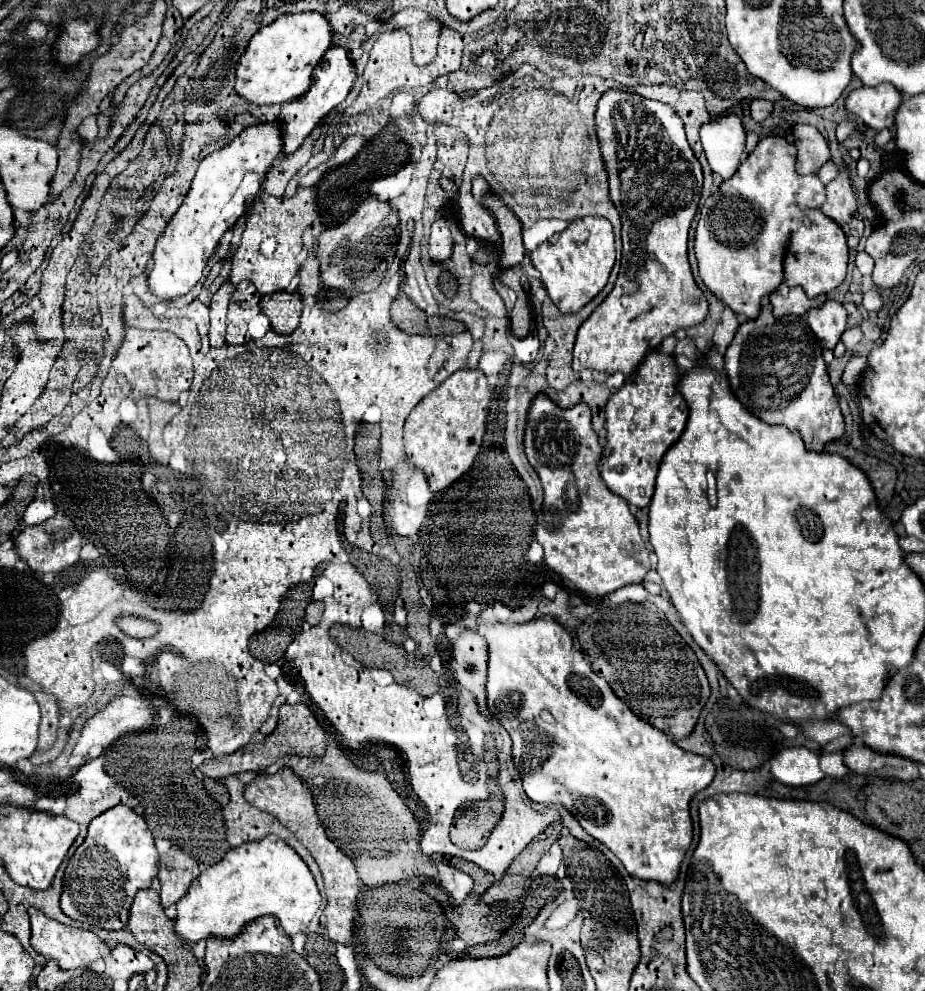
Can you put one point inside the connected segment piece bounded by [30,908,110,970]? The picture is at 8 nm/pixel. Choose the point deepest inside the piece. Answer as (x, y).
(71, 947)

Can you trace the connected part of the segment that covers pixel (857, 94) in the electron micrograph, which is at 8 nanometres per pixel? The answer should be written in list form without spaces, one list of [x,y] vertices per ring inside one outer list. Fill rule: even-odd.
[[[880,84],[874,88],[862,86],[852,90],[846,98],[846,108],[854,112],[862,122],[874,130],[884,130],[894,126],[896,108],[900,108],[902,96],[892,88],[892,84]]]

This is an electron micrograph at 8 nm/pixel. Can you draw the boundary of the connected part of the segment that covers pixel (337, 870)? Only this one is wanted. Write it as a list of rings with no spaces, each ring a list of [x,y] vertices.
[[[280,768],[276,774],[266,774],[266,776],[260,774],[254,782],[250,782],[244,790],[244,798],[252,806],[274,814],[312,852],[312,856],[324,876],[324,888],[326,888],[326,898],[328,898],[328,904],[320,916],[320,924],[322,924],[322,928],[326,928],[330,940],[350,946],[352,938],[354,938],[354,916],[358,910],[358,894],[360,894],[362,884],[356,874],[354,862],[344,852],[340,852],[340,848],[336,848],[336,844],[332,844],[332,840],[328,840],[328,836],[318,820],[318,814],[316,814],[316,808],[312,802],[312,794],[308,792],[308,788],[302,784],[302,780],[290,768]]]

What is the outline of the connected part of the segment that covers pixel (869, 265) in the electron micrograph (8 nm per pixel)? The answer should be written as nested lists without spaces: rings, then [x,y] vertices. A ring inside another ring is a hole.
[[[858,252],[858,256],[856,256],[856,268],[860,270],[862,276],[870,276],[872,268],[874,268],[874,260],[866,252]]]

